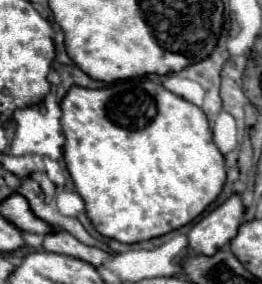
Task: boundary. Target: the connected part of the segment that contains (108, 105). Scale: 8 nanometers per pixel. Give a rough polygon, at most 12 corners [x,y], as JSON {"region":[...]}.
{"region":[[148,78],[72,86],[64,162],[124,244],[196,220],[224,156]]}

